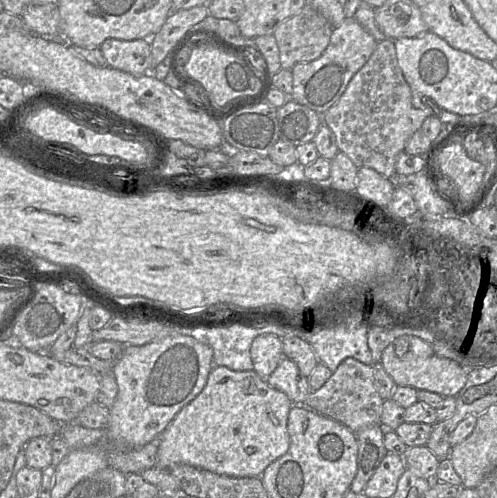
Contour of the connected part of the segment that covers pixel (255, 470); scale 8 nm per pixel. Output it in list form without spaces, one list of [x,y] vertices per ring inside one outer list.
[[[214,365],[202,391],[178,412],[158,436],[155,467],[169,469],[185,464],[231,477],[260,477],[290,447],[287,422],[292,406],[292,401],[284,392],[270,387],[254,370],[234,371]]]

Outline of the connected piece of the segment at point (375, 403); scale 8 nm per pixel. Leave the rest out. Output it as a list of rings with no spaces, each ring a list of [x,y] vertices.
[[[348,357],[339,364],[321,388],[309,393],[304,406],[358,432],[370,425],[380,424],[383,401],[373,383],[372,367]]]

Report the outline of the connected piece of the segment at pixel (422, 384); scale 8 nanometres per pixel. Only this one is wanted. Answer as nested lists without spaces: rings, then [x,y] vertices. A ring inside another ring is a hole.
[[[406,335],[406,338],[408,338],[409,347],[402,357],[396,356],[392,342],[384,349],[380,359],[384,370],[392,378],[395,385],[426,390],[443,397],[456,397],[467,381],[468,370],[463,364],[450,358],[437,356],[431,343],[419,337]]]

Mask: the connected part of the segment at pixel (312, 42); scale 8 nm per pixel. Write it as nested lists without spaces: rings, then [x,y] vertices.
[[[311,5],[283,22],[273,33],[282,69],[318,59],[329,45],[333,25]]]

